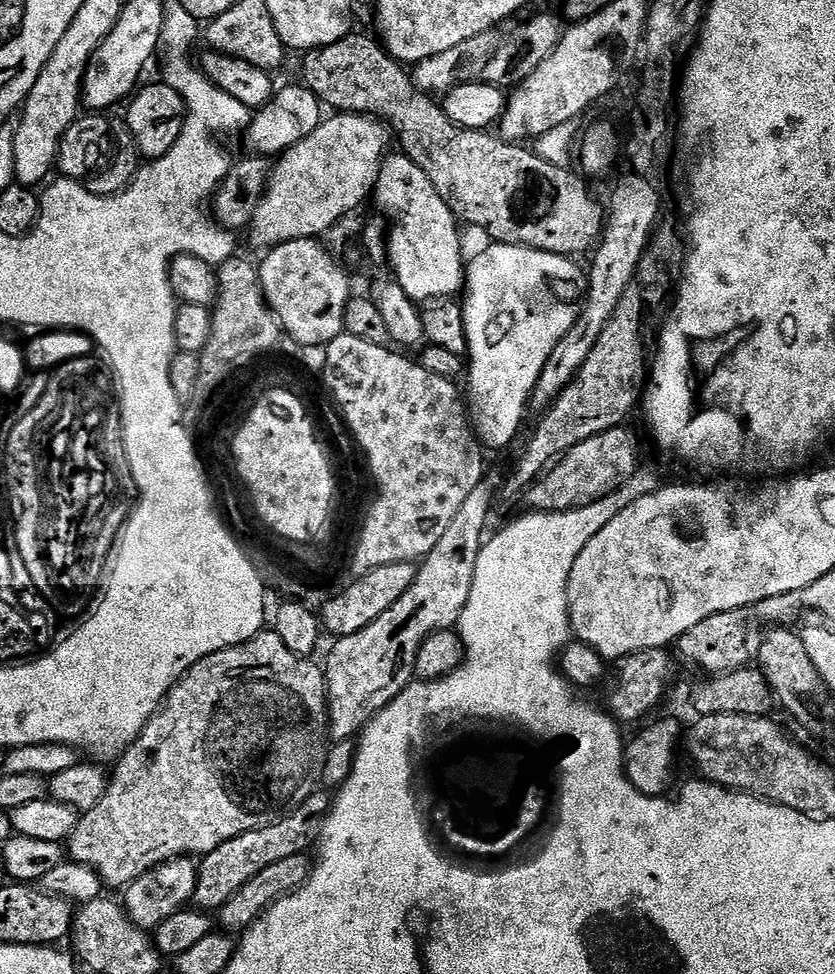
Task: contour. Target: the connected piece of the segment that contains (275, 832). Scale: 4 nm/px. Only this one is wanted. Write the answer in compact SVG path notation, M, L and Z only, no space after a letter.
M324 790L313 792L302 806L298 806L289 816L274 822L265 828L250 830L238 834L238 838L230 838L230 842L222 842L214 850L210 850L199 861L196 874L196 892L194 904L200 910L219 910L254 874L262 874L266 866L273 862L282 862L282 858L290 858L290 854L308 852L317 843L322 821L330 811L330 796Z

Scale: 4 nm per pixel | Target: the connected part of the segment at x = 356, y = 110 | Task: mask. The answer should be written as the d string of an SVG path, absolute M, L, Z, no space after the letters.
M349 34L333 45L305 51L305 88L319 98L321 105L328 104L340 114L363 114L386 122L400 139L403 155L408 156L430 178L430 186L442 194L457 221L481 228L489 241L507 244L513 249L549 252L569 258L579 257L579 252L595 249L604 231L606 208L592 197L587 184L578 176L571 176L567 168L559 168L538 158L531 147L500 139L488 130L470 130L450 122L443 107L432 101L429 93L416 87L413 77L406 73L405 65L394 59L379 39Z

